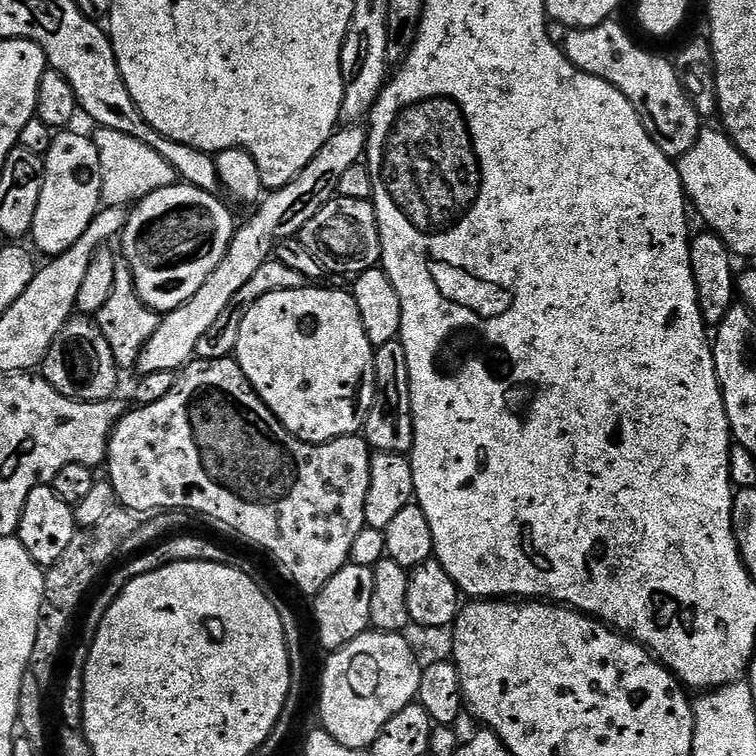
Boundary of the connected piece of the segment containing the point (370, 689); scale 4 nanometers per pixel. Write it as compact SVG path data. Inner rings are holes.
M366 631L329 656L320 676L320 720L325 733L347 748L371 749L382 726L419 697L422 667L398 632Z

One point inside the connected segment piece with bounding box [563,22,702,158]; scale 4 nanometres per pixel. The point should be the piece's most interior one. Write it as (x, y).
(652, 85)

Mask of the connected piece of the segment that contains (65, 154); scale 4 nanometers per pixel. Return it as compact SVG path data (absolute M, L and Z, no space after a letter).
M60 130L53 135L50 150L44 157L44 181L42 182L42 198L38 198L38 210L34 210L34 222L30 240L36 243L37 253L45 252L45 257L61 256L82 234L86 234L86 226L96 217L102 207L100 191L102 190L102 170L98 162L98 146L91 135L83 136L73 130Z

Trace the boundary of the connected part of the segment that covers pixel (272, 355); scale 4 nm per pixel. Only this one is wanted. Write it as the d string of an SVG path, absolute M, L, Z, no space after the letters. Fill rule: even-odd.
M324 286L278 290L258 298L258 302L254 302L242 318L242 326L238 330L238 342L234 353L238 366L242 366L242 374L246 374L250 386L260 395L260 400L271 410L274 418L278 418L278 422L282 422L282 426L289 434L297 436L307 444L325 444L334 438L357 435L363 429L366 418L370 414L370 406L374 402L374 394L376 393L376 371L374 370L376 353L370 338L366 338L366 330L362 330L362 314L358 314L358 302L354 302L351 291L339 292L336 288L320 287Z

